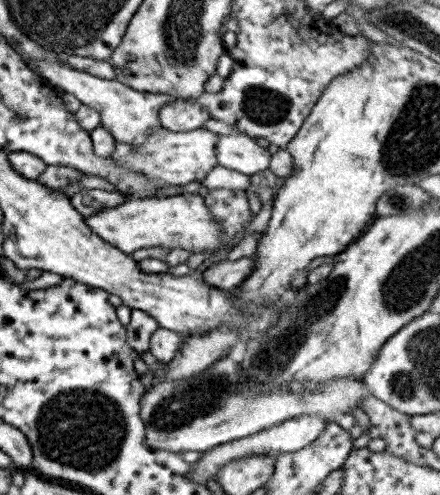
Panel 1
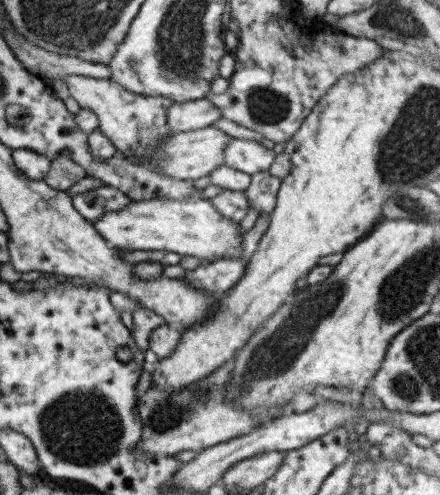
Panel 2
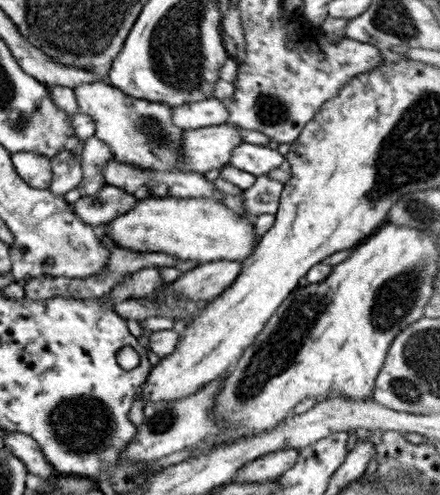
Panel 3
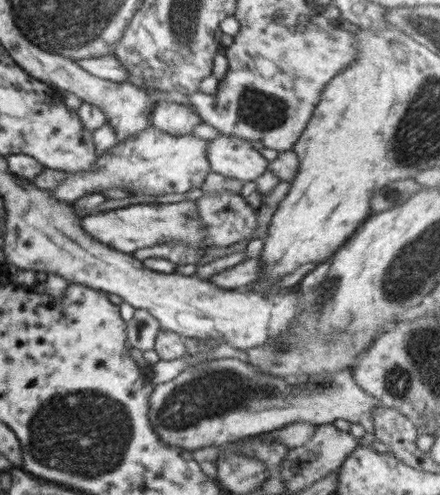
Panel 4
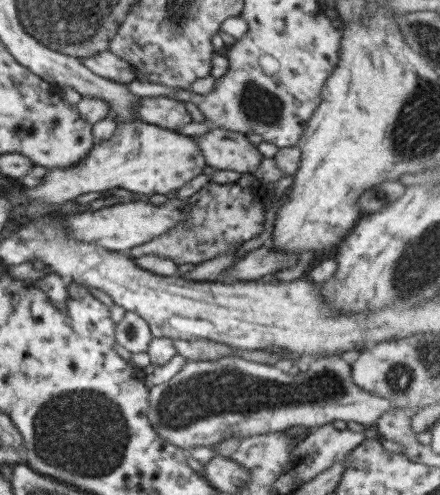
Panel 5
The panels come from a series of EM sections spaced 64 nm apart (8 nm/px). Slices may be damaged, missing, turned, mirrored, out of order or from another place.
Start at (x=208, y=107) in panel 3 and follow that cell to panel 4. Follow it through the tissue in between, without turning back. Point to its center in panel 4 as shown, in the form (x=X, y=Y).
(x=177, y=118)

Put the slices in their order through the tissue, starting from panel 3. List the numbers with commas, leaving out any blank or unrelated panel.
3, 2, 1, 4, 5

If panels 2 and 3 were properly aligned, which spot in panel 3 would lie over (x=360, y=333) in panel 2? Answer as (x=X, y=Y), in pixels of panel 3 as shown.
(x=356, y=334)

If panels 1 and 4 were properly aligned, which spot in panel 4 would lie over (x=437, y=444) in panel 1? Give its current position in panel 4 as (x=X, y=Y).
(x=436, y=449)

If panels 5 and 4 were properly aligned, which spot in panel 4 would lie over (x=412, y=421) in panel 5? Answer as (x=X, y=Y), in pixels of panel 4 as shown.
(x=411, y=425)

